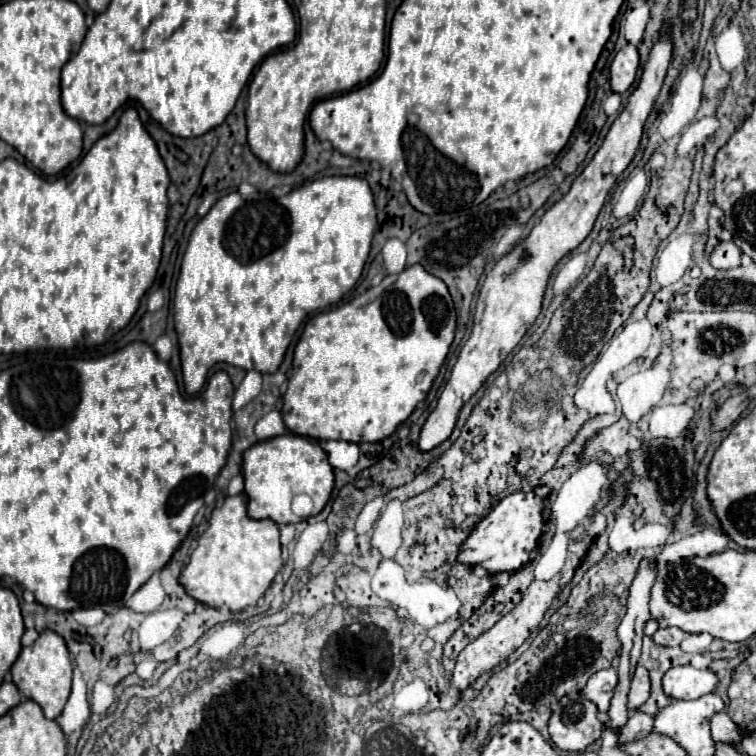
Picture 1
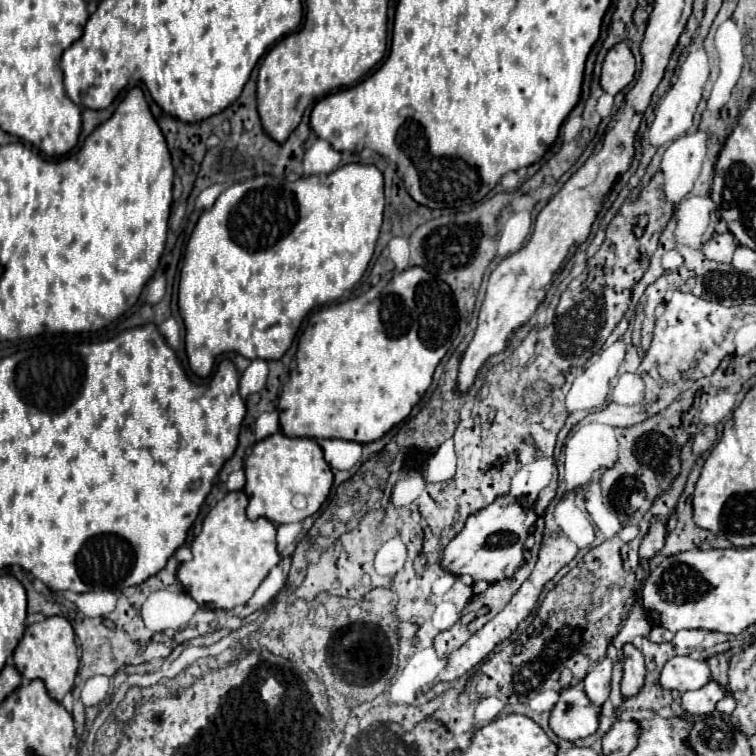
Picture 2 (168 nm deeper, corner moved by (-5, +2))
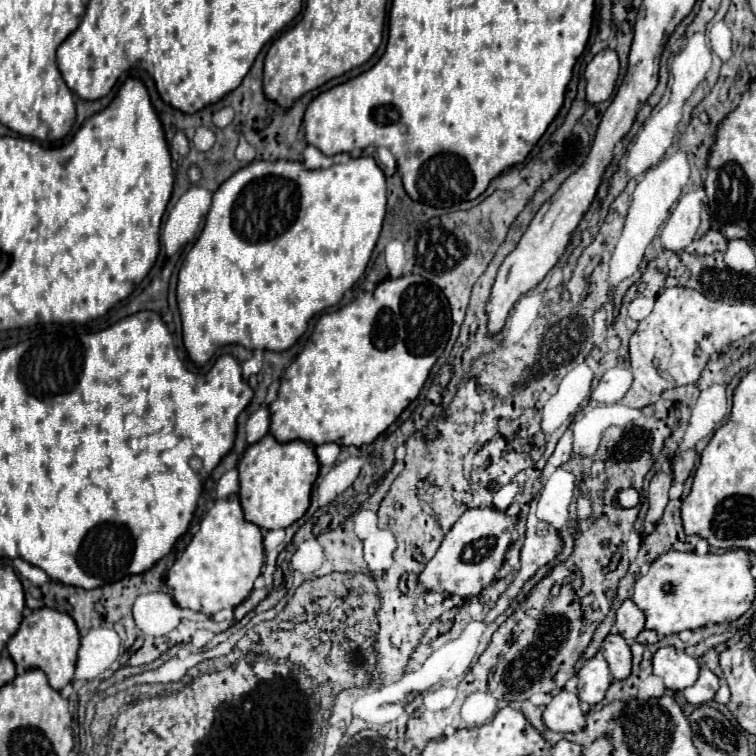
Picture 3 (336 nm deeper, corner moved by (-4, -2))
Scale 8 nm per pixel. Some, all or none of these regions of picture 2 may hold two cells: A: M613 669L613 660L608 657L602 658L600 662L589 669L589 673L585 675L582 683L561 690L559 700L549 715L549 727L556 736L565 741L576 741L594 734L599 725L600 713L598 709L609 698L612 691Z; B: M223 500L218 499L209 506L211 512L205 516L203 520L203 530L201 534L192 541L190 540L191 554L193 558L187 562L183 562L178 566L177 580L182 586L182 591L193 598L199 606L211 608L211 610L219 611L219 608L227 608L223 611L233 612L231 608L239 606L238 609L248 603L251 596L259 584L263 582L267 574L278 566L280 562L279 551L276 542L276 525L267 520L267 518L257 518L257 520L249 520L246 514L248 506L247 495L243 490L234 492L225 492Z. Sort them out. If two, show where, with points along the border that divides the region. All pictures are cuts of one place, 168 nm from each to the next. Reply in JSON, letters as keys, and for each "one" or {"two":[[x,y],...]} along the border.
{"A":{"two":[[582,683],[586,697],[598,708]]},"B":"one"}

